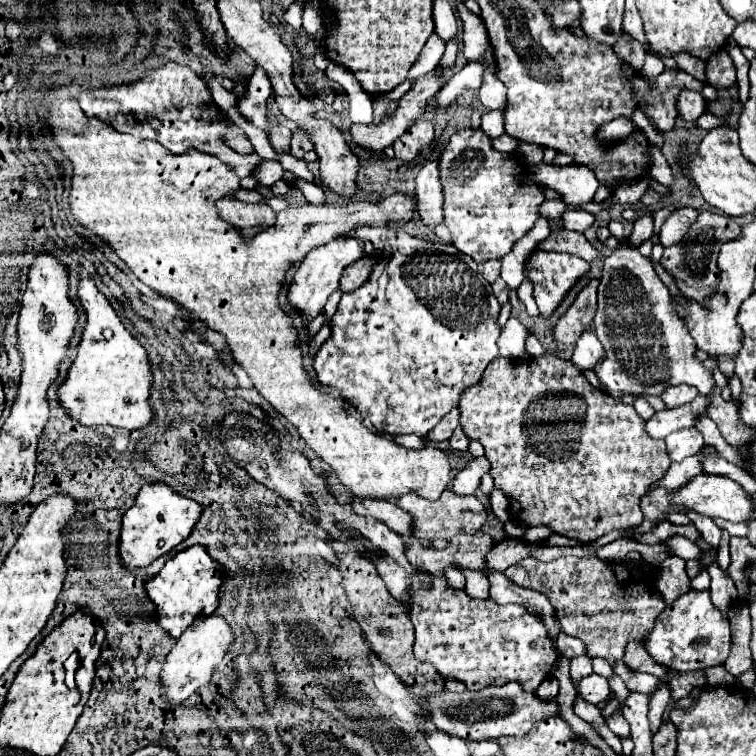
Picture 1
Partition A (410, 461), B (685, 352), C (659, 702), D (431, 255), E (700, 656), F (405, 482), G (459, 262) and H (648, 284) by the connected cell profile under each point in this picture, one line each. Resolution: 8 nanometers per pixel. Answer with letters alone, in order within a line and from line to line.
A F
B H
C
D G
E

